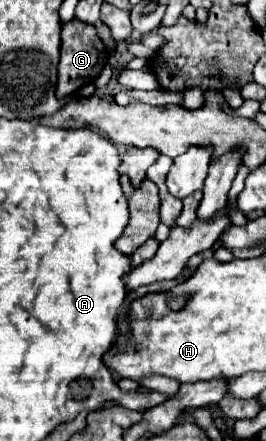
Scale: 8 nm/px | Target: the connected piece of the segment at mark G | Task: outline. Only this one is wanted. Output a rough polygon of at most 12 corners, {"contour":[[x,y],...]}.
{"contour":[[63,23],[57,99],[93,83],[107,65],[97,29]]}

